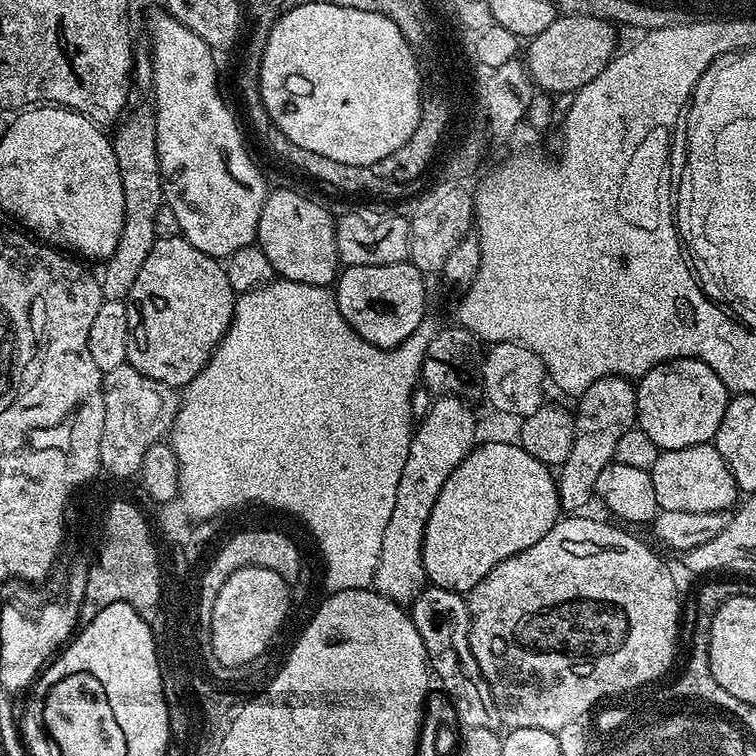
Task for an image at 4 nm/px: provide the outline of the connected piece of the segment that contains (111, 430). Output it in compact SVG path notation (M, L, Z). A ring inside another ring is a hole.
M128 363L114 366L112 372L104 373L104 401L106 402L106 422L102 426L102 442L100 443L100 467L106 473L124 480L127 476L135 477L142 466L142 458L150 446L161 443L171 433L172 424L180 409L180 396L177 389L169 384L154 382L154 378L146 378L138 374Z

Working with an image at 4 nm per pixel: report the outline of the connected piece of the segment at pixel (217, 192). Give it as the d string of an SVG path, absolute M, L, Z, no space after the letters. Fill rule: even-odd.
M167 10L159 11L149 14L148 32L152 35L150 91L156 99L156 141L158 166L164 179L164 202L167 208L174 210L180 235L190 242L190 246L198 246L198 250L207 256L227 258L246 246L256 244L258 218L266 195L264 176L256 169L244 145L244 136L236 125L236 116L228 109L220 93L220 84L216 81L216 60L212 57L215 56L214 49L202 42L198 34L182 26L182 22Z

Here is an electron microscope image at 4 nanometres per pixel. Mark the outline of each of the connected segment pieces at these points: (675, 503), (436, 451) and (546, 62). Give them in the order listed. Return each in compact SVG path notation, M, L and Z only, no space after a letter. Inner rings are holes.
M715 443L686 446L682 450L669 452L661 451L651 474L658 506L665 512L728 512L737 503L738 489L734 474L730 474L726 462L722 462L722 454L718 454Z
M444 394L433 399L432 407L429 408L426 418L422 418L415 425L406 466L402 466L402 478L398 478L398 494L394 494L394 510L386 526L386 534L382 534L382 554L378 562L374 588L381 596L390 598L401 606L411 605L416 595L426 587L422 546L426 522L430 522L430 510L434 510L434 502L438 502L438 494L442 494L442 486L446 486L446 478L454 474L456 467L470 455L478 443L476 416L472 413L471 406L460 399L464 398L456 394Z
M557 15L556 20L550 22L546 30L542 30L542 34L527 41L526 67L533 84L544 94L575 94L579 88L586 86L586 82L590 82L590 78L598 78L609 60L617 55L616 32L617 29L606 20L589 16Z

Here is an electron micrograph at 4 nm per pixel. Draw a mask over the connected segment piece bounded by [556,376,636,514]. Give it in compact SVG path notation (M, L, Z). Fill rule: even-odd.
M623 376L598 378L590 390L579 396L577 404L580 405L574 408L574 442L570 446L570 454L559 465L556 476L560 506L568 514L583 513L587 509L584 507L593 503L598 474L613 463L614 449L618 447L622 434L636 424L636 390L633 381Z

